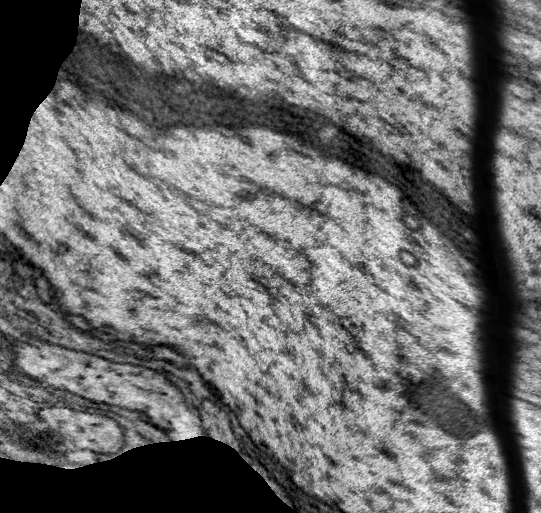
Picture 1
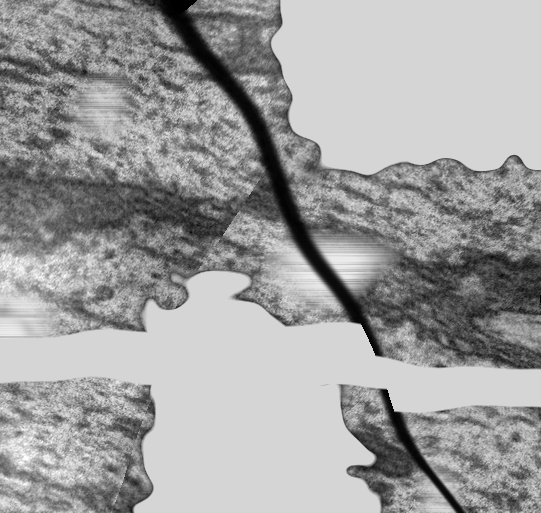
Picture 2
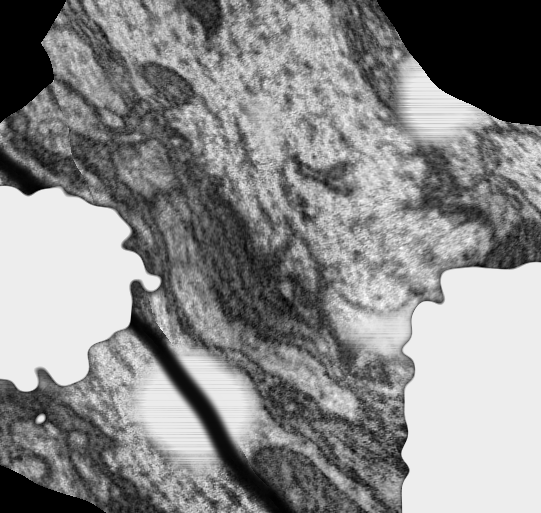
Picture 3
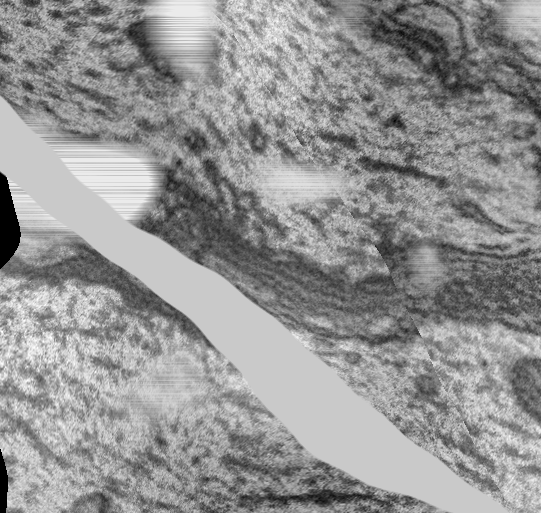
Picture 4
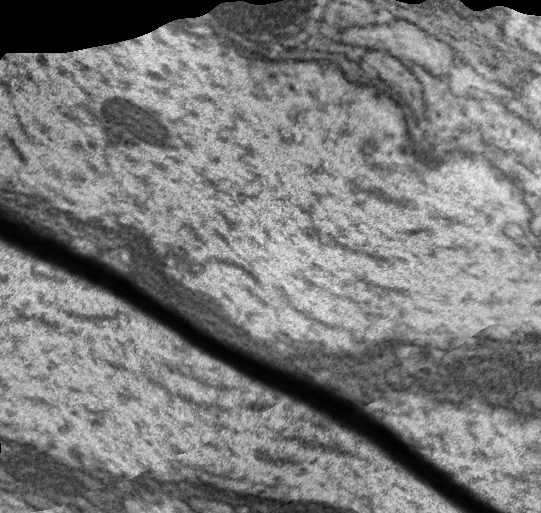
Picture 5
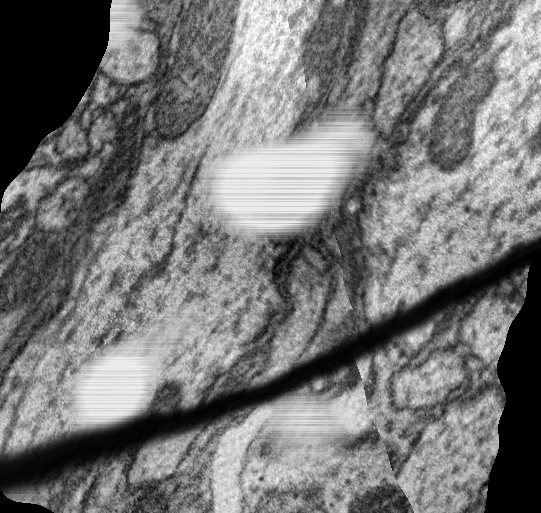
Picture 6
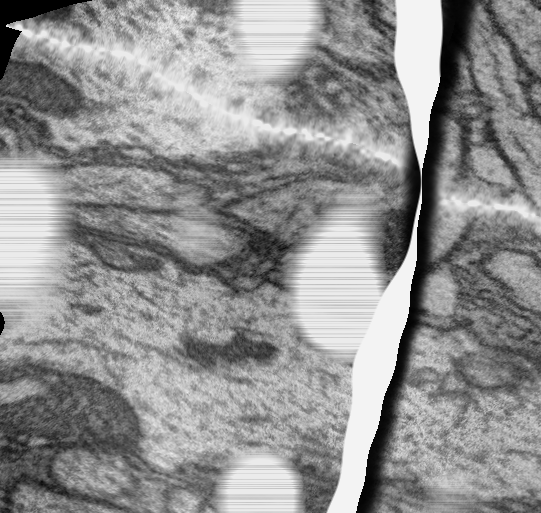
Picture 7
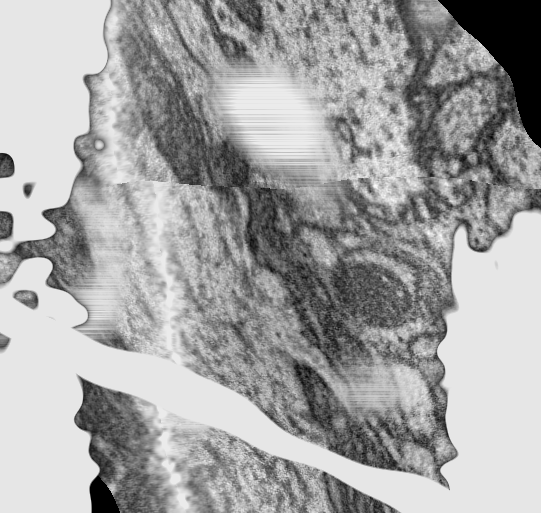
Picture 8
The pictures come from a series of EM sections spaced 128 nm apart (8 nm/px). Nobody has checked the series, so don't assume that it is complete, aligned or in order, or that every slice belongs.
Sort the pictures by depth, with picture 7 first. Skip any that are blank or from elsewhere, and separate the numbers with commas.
7, 8, 6, 3, 4, 5, 2, 1

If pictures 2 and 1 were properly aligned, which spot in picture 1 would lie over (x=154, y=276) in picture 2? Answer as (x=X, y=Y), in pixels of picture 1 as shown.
(x=289, y=206)

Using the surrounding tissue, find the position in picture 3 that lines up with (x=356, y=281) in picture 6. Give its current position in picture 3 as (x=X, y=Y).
(x=250, y=209)

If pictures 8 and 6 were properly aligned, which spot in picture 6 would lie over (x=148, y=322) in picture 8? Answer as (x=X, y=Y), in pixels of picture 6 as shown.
(x=167, y=199)

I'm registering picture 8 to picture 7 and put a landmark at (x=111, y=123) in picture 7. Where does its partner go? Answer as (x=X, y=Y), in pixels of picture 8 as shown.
(x=252, y=20)

